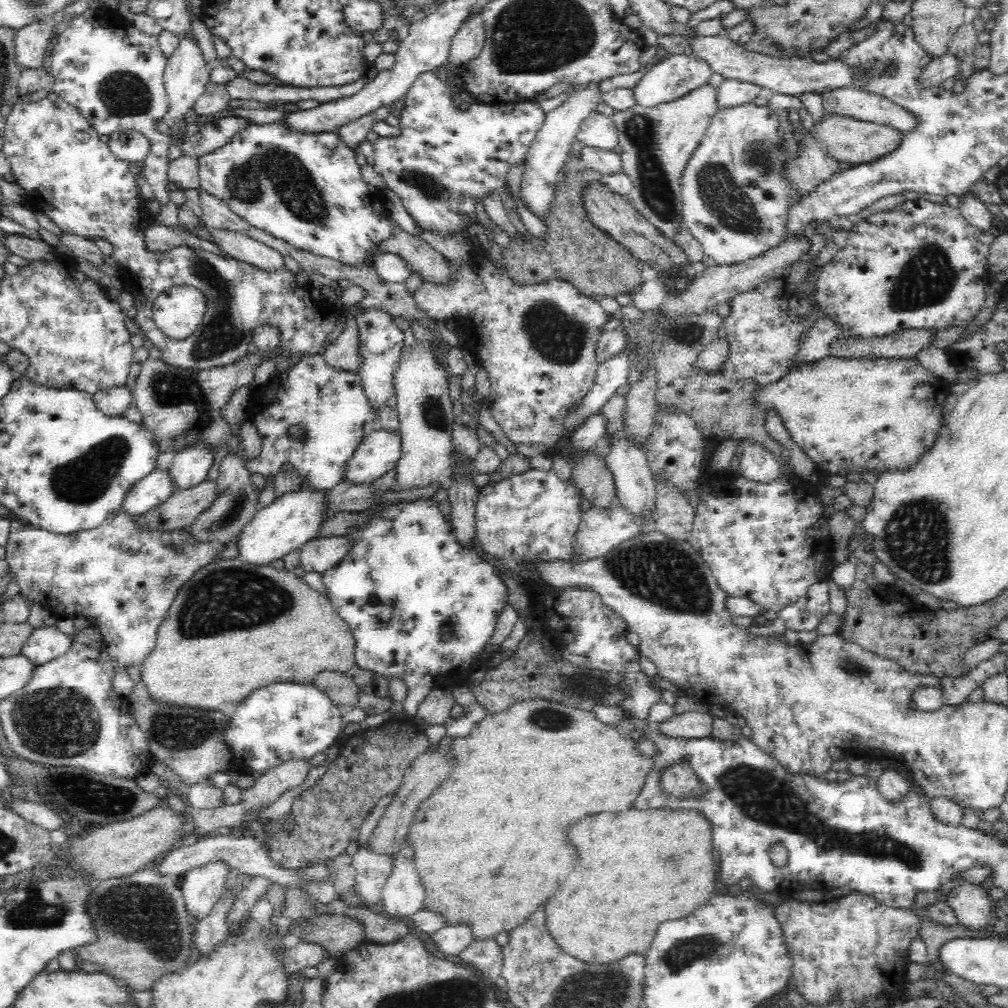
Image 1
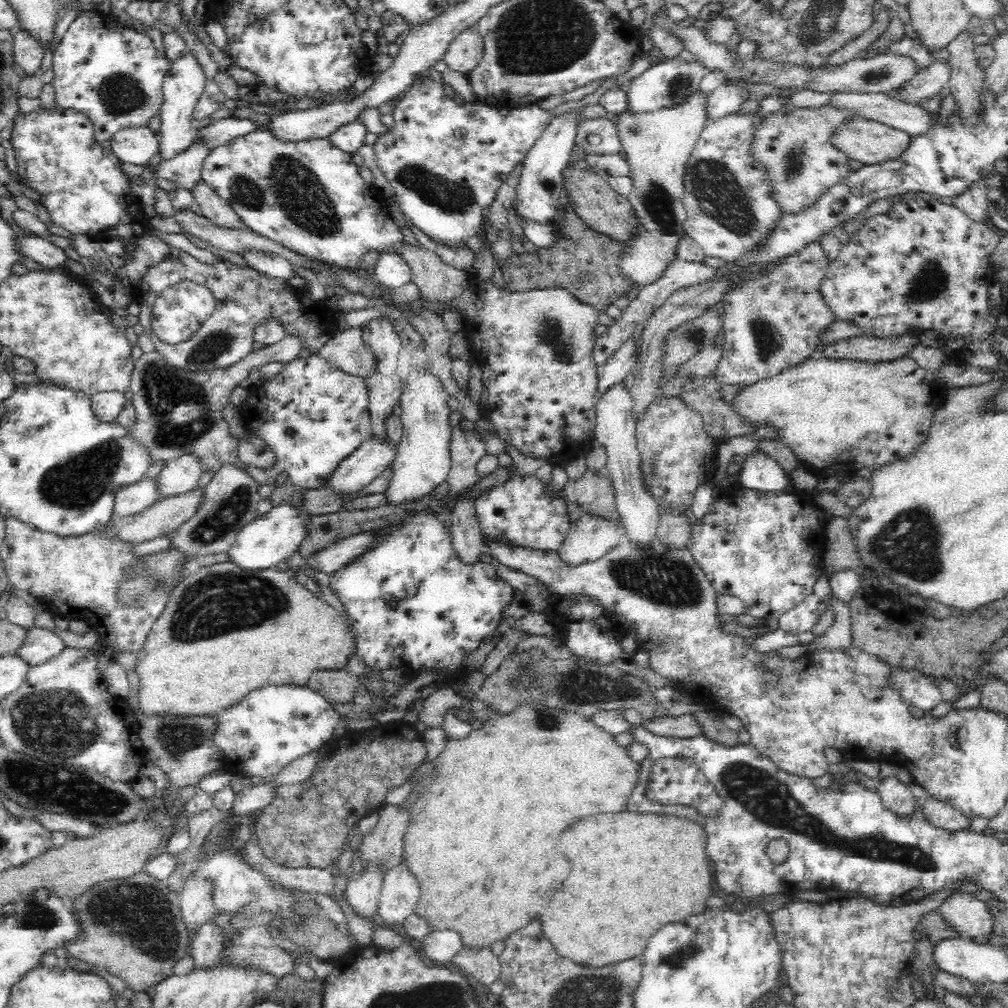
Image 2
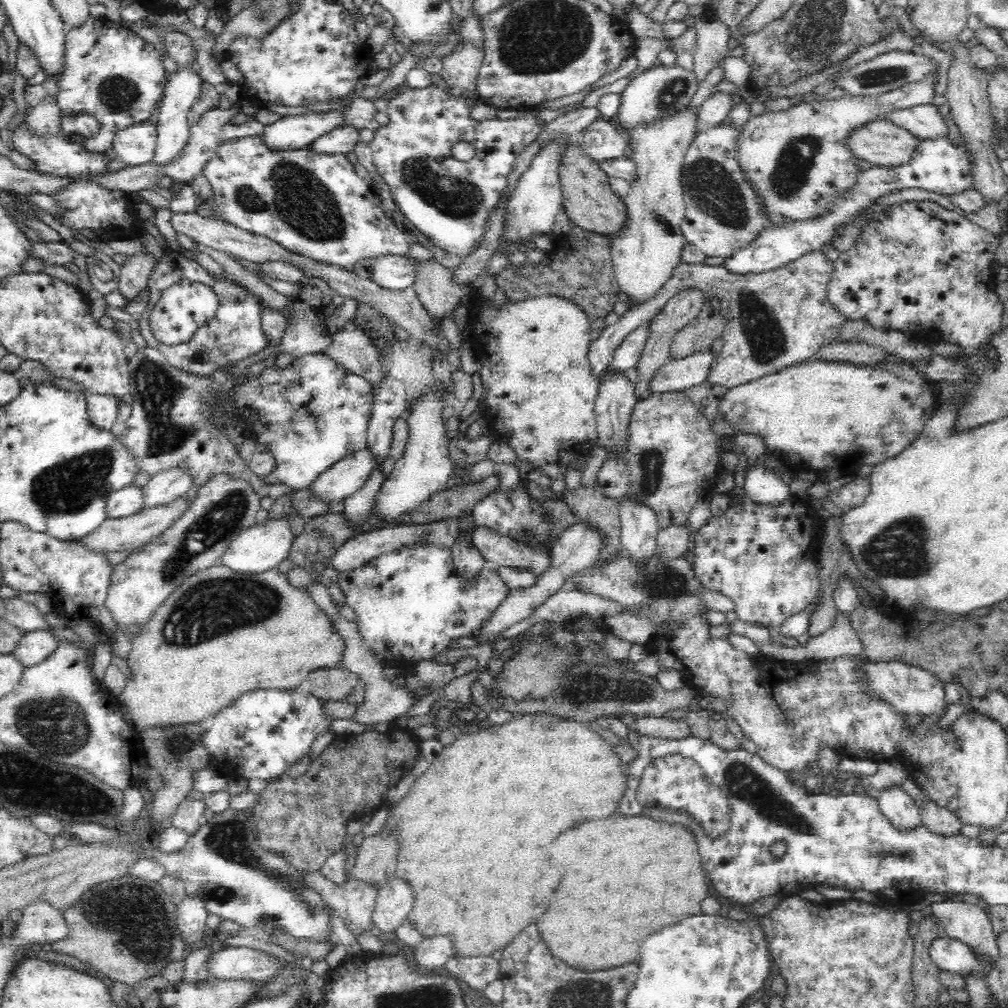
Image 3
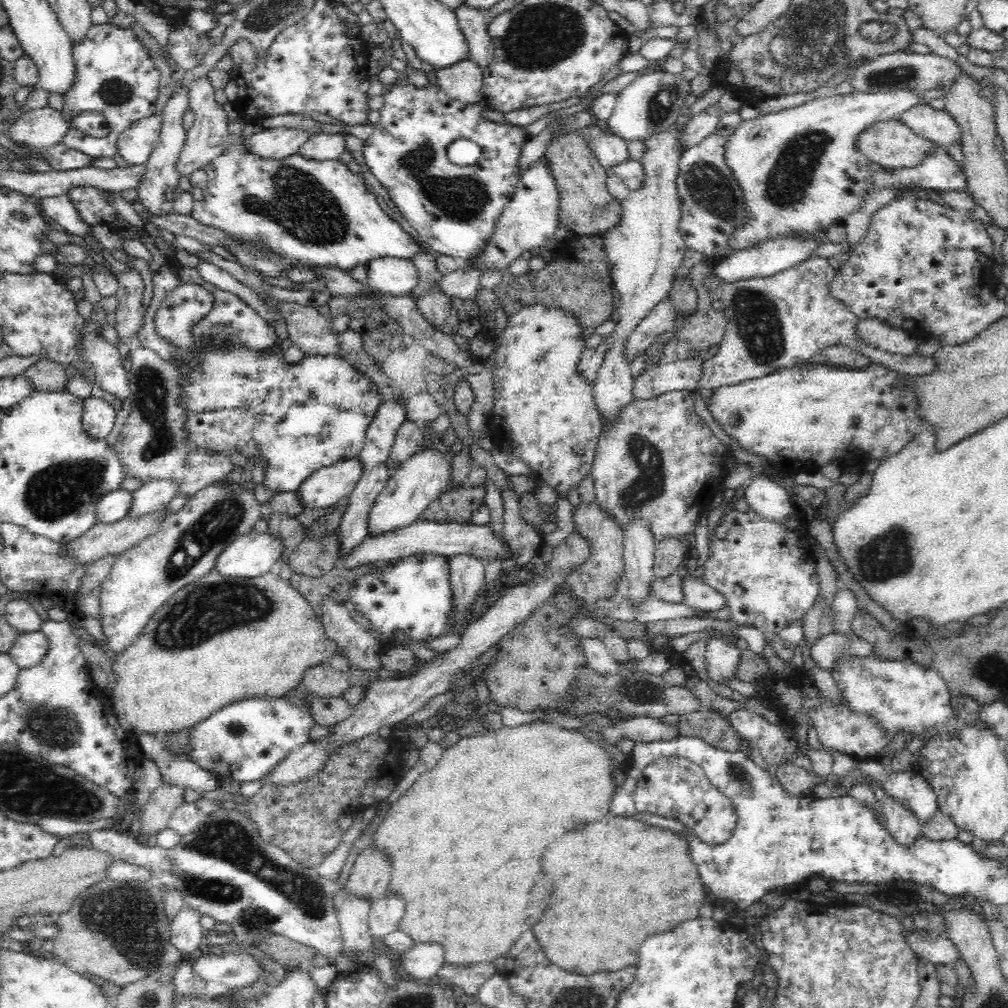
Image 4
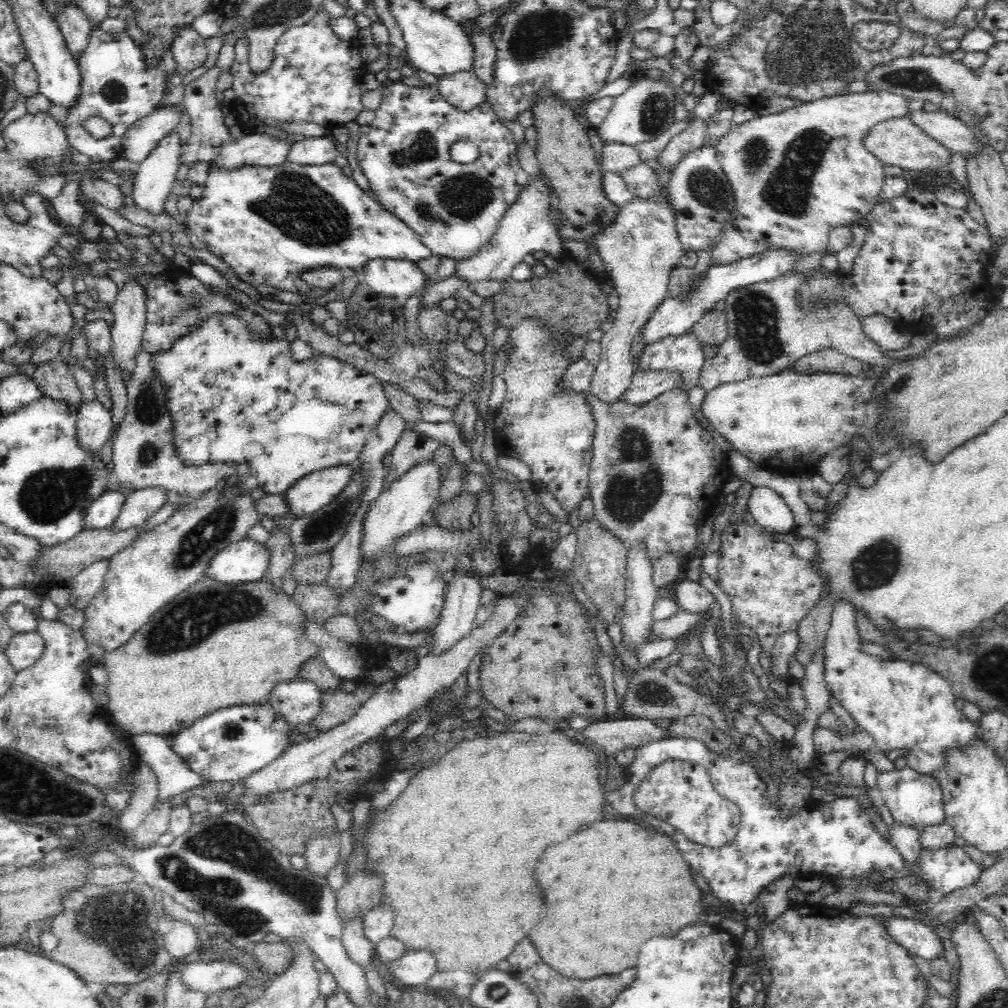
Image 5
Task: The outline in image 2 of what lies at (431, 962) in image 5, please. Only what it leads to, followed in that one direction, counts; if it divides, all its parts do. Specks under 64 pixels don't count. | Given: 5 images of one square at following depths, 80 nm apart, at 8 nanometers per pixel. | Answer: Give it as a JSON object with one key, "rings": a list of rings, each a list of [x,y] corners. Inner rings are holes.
{"rings":[[[458,929],[434,930],[421,940],[422,948],[428,959],[436,963],[446,963],[464,946],[462,933]]]}

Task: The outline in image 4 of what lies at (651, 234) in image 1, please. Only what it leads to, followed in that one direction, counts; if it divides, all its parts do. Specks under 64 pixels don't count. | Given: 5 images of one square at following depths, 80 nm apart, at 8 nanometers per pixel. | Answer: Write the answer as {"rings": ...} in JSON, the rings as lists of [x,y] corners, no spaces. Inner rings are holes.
{"rings":[[[578,132],[554,138],[546,148],[546,159],[550,161],[552,175],[560,191],[559,221],[568,231],[581,236],[602,236],[619,227],[621,201],[608,191],[605,180],[607,170],[584,144]]]}

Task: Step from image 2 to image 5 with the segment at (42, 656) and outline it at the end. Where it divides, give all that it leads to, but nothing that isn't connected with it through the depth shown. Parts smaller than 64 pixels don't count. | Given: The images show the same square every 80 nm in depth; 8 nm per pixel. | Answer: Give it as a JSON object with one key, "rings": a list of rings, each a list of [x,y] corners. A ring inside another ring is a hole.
{"rings":[[[36,630],[34,632],[16,633],[10,640],[5,655],[15,671],[32,666],[41,656],[45,649],[44,639]]]}

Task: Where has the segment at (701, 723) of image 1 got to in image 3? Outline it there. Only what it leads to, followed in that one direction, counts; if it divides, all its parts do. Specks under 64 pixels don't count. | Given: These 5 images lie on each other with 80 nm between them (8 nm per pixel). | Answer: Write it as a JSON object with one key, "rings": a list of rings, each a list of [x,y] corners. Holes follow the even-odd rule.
{"rings":[[[682,716],[680,719],[662,717],[647,717],[636,719],[635,730],[649,738],[668,738],[682,740],[692,735],[692,728]]]}

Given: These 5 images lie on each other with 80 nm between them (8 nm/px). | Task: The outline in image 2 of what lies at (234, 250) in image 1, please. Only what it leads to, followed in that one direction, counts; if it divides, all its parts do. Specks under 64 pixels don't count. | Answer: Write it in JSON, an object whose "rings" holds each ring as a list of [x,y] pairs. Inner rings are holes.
{"rings":[[[246,248],[239,256],[242,257],[242,261],[248,262],[252,268],[262,274],[275,276],[281,280],[290,280],[296,276],[292,264],[278,254],[265,254],[254,248]]]}

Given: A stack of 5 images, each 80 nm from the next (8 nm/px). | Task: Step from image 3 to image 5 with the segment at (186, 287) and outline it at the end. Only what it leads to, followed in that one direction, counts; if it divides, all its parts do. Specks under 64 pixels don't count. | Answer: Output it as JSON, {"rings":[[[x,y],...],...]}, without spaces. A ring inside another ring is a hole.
{"rings":[[[210,316],[206,322],[198,326],[196,332],[180,336],[174,340],[174,346],[169,352],[156,358],[155,370],[162,375],[166,387],[168,387],[168,407],[172,411],[174,419],[174,443],[178,449],[178,455],[184,459],[186,465],[201,465],[208,461],[224,461],[226,463],[237,464],[246,463],[250,466],[250,485],[255,485],[265,492],[265,494],[282,494],[288,492],[298,480],[308,476],[318,469],[325,469],[339,464],[357,464],[357,458],[366,444],[366,435],[369,430],[378,422],[383,410],[390,405],[384,394],[380,381],[362,370],[356,369],[352,364],[342,362],[332,356],[314,356],[306,361],[292,361],[290,353],[290,343],[286,339],[257,340],[257,336],[247,334],[245,324],[235,318],[235,316]]]}

